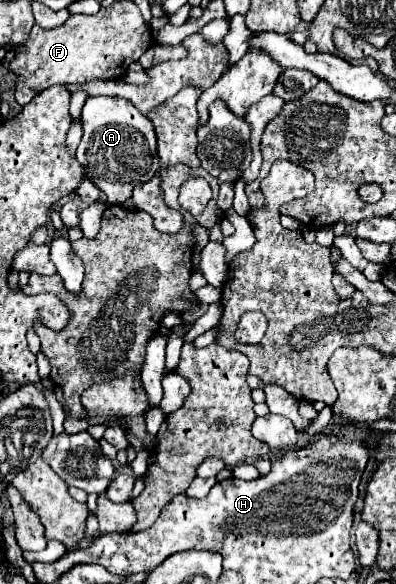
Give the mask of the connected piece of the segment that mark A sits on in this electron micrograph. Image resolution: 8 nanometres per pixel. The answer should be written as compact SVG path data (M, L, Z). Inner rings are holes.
M89 97L81 111L83 139L77 147L77 161L105 195L107 203L123 203L137 183L149 181L161 167L153 123L123 97Z

